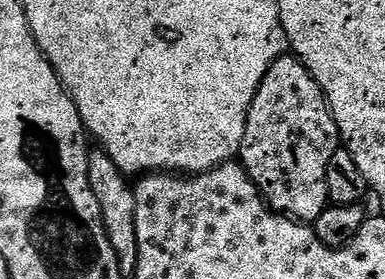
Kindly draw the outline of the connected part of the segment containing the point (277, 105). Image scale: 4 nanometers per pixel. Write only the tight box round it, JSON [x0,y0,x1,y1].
[238,56,340,224]

